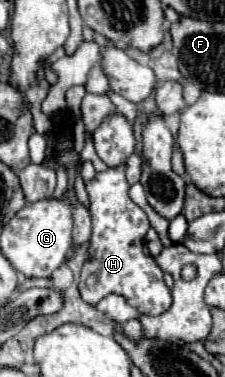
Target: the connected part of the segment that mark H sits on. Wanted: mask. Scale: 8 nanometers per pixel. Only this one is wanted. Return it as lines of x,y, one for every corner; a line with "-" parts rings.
126,164
98,172
86,182
90,198
92,234
88,242
88,258
82,266
80,294
84,302
96,306
106,294
120,294
130,306
146,316
158,316
172,304
172,290
164,284
164,272
156,266
152,256
144,252
144,238
150,222
140,206
128,196
130,184
126,182

